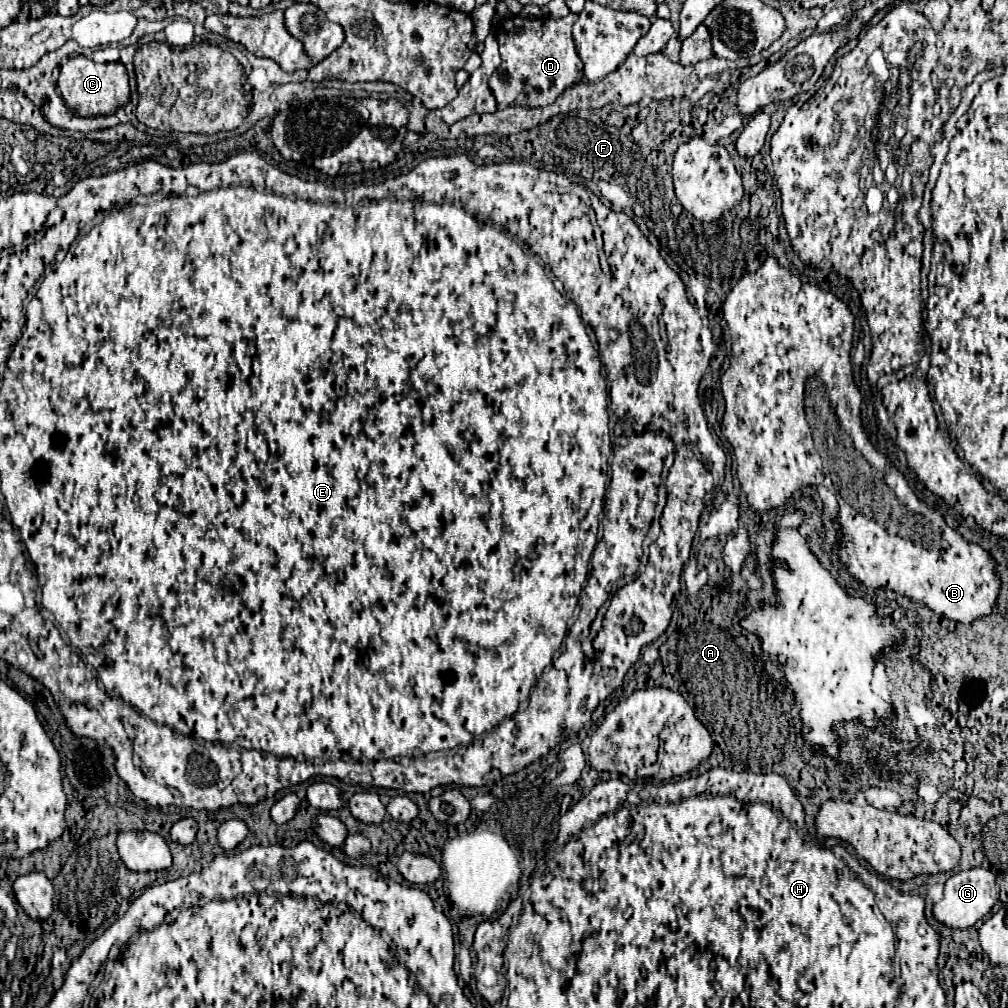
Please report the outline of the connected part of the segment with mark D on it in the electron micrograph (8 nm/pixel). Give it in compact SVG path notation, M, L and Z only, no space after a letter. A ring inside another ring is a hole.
M570 13L562 19L546 17L506 17L496 35L500 45L502 63L490 77L490 89L498 101L498 107L510 105L550 105L562 91L580 83L582 61L572 41L572 25L576 15Z

